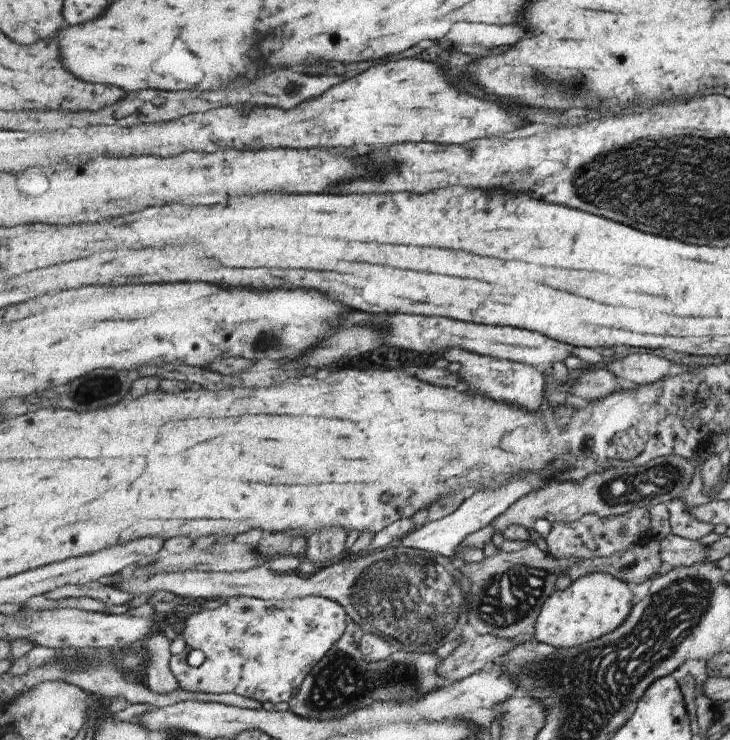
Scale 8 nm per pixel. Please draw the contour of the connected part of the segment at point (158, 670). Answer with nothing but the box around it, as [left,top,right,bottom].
[146,629,181,694]

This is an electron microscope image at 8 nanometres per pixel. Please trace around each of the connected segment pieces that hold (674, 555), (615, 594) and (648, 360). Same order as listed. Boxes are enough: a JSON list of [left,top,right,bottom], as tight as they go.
[[658,533,706,568],[536,572,634,648],[608,352,672,386]]

